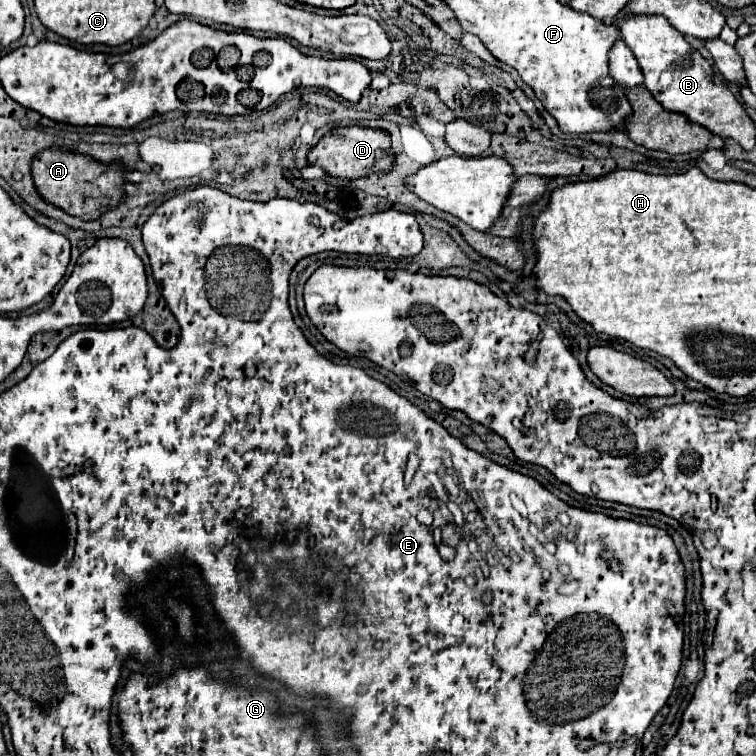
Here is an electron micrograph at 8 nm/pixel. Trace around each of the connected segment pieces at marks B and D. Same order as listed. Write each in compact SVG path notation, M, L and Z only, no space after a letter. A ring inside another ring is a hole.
M627 14L619 20L619 30L621 40L633 52L643 70L645 88L665 110L685 114L691 122L709 128L721 138L733 138L745 150L755 148L755 124L747 116L743 104L713 72L711 64L667 22L667 18L657 14Z
M363 126L333 128L307 154L307 162L311 166L319 166L329 176L343 180L353 180L359 176L367 176L371 172L385 172L387 168L391 168L391 160L391 136L383 130Z

